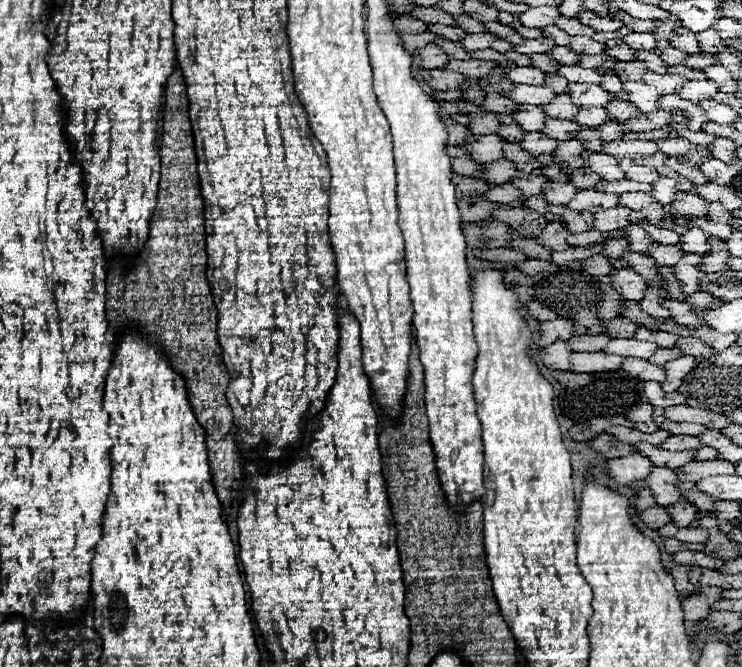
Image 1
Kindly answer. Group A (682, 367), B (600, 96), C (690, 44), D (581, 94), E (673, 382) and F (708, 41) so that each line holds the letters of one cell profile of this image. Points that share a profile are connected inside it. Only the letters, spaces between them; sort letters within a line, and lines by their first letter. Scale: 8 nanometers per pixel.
A E
B D
C
F

